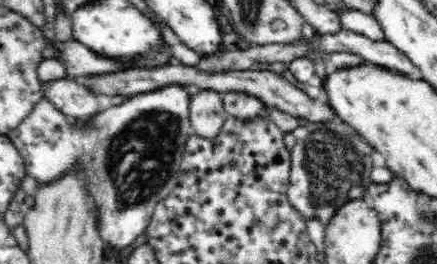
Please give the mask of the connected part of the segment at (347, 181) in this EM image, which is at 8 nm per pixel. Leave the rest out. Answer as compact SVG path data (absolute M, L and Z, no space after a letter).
M338 115L329 121L308 121L292 133L296 143L291 150L288 201L304 220L316 217L326 226L338 207L348 200L364 198L366 189L373 183L370 179L373 148Z

